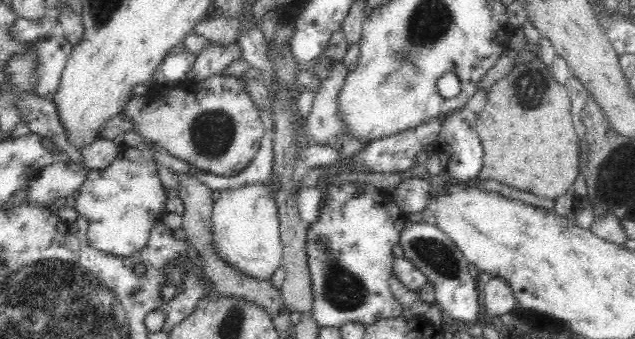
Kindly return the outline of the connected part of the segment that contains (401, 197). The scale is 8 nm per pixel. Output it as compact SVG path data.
M419 177L409 178L395 186L389 195L403 214L408 216L425 210L431 195L430 186Z

